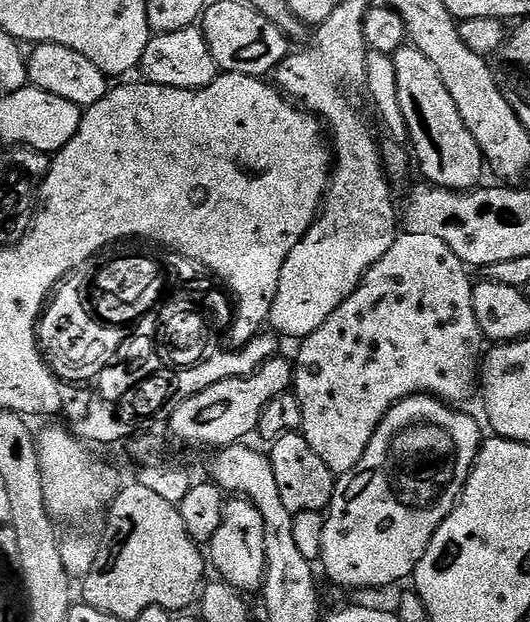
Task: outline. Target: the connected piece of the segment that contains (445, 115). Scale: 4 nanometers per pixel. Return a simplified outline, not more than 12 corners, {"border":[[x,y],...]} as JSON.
{"border":[[392,54],[408,141],[427,182],[466,191],[484,158],[440,71]]}

